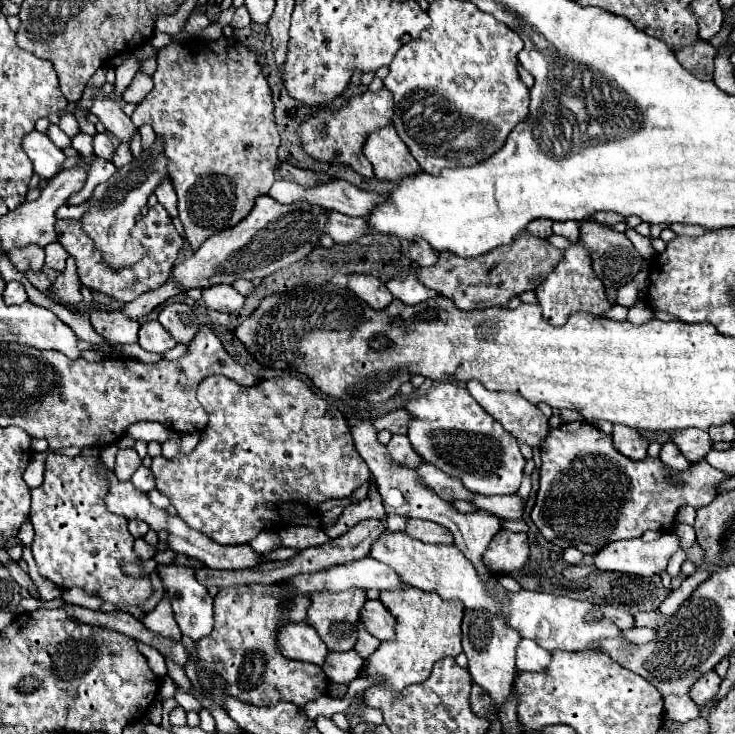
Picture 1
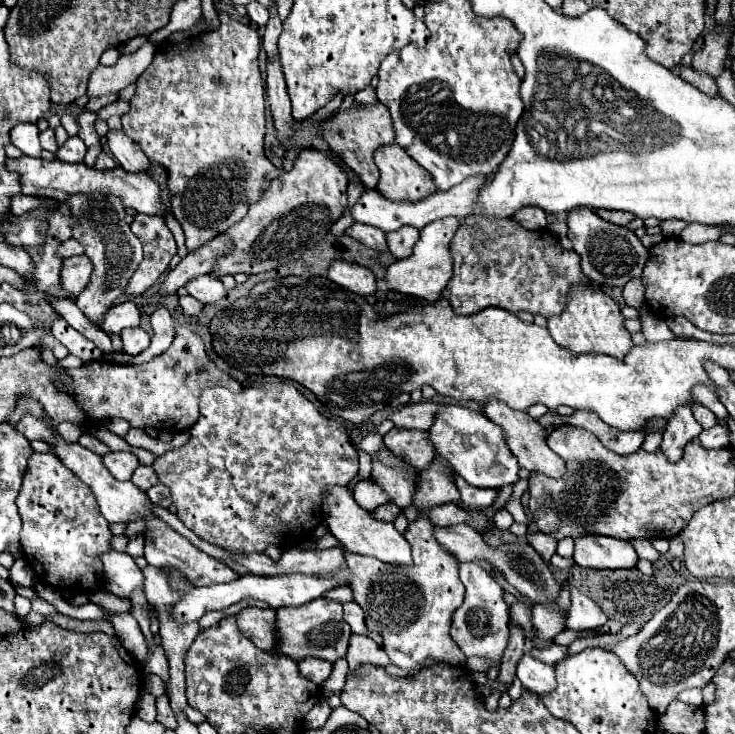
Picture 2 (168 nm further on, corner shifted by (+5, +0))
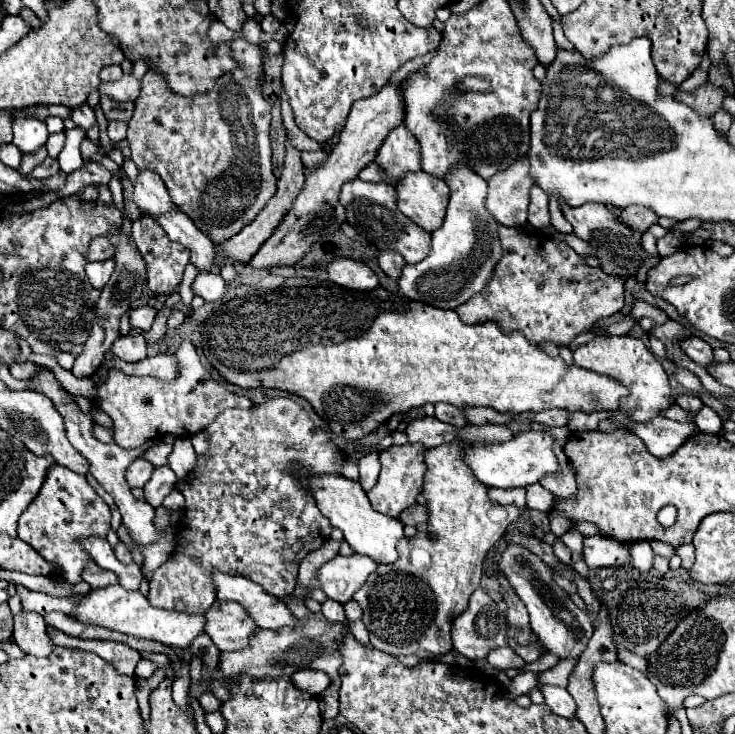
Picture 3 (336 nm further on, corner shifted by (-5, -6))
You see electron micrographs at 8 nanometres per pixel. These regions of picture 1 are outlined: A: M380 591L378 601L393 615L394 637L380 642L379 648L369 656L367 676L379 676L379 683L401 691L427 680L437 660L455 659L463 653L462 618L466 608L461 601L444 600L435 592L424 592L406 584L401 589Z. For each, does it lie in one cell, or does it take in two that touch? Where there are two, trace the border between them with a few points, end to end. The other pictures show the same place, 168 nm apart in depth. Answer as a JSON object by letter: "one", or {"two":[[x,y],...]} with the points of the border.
{"A":"one"}

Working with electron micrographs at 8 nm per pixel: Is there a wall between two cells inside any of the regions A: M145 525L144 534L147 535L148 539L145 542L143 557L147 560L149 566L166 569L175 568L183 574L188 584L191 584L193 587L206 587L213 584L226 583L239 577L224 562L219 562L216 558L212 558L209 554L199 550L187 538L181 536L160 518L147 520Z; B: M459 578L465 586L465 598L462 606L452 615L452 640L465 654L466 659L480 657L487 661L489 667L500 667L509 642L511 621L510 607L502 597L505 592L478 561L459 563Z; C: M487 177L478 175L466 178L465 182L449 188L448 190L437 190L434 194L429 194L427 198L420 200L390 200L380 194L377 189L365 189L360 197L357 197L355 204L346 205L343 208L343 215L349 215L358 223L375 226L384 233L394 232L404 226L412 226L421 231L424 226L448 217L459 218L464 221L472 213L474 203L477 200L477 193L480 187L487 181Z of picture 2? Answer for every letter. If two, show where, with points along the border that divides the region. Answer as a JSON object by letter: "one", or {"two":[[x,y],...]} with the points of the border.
{"A":"one","B":"one","C":"one"}

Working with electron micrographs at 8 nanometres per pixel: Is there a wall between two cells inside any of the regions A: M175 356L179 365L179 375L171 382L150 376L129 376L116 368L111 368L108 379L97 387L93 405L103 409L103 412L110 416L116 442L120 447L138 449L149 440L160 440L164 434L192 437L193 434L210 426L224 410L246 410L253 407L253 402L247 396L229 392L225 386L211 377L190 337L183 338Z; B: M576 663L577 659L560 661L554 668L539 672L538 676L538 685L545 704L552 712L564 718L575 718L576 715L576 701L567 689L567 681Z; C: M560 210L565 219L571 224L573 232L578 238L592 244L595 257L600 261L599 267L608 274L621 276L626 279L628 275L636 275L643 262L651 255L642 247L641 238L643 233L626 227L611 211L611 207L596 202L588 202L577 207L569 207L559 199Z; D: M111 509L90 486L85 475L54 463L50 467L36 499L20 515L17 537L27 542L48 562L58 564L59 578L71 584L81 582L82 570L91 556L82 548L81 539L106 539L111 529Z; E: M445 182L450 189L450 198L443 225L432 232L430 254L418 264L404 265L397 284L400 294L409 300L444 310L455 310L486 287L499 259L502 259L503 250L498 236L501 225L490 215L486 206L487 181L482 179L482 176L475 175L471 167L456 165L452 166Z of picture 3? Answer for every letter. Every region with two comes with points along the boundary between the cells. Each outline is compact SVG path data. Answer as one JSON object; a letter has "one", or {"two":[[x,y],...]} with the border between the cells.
{"A":"one","B":{"two":[[539,685],[557,684],[566,687]]},"C":"one","D":"one","E":"one"}

